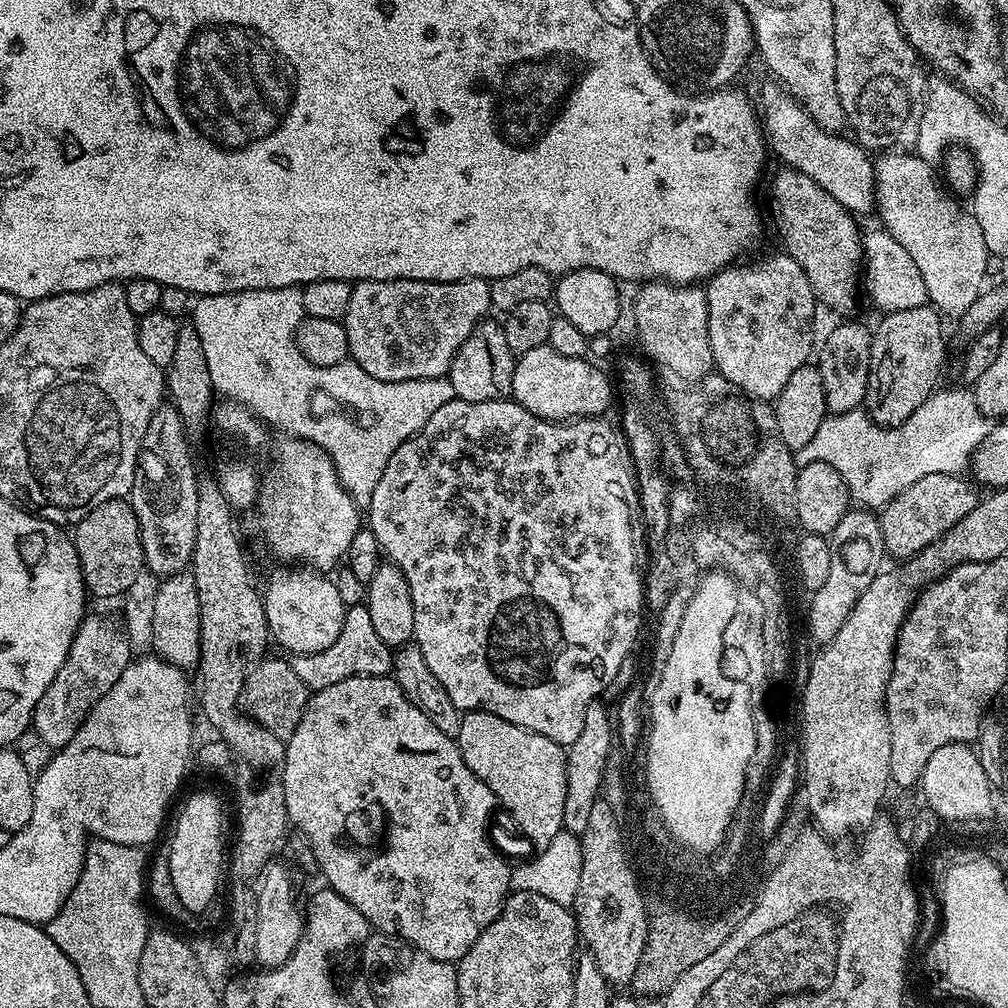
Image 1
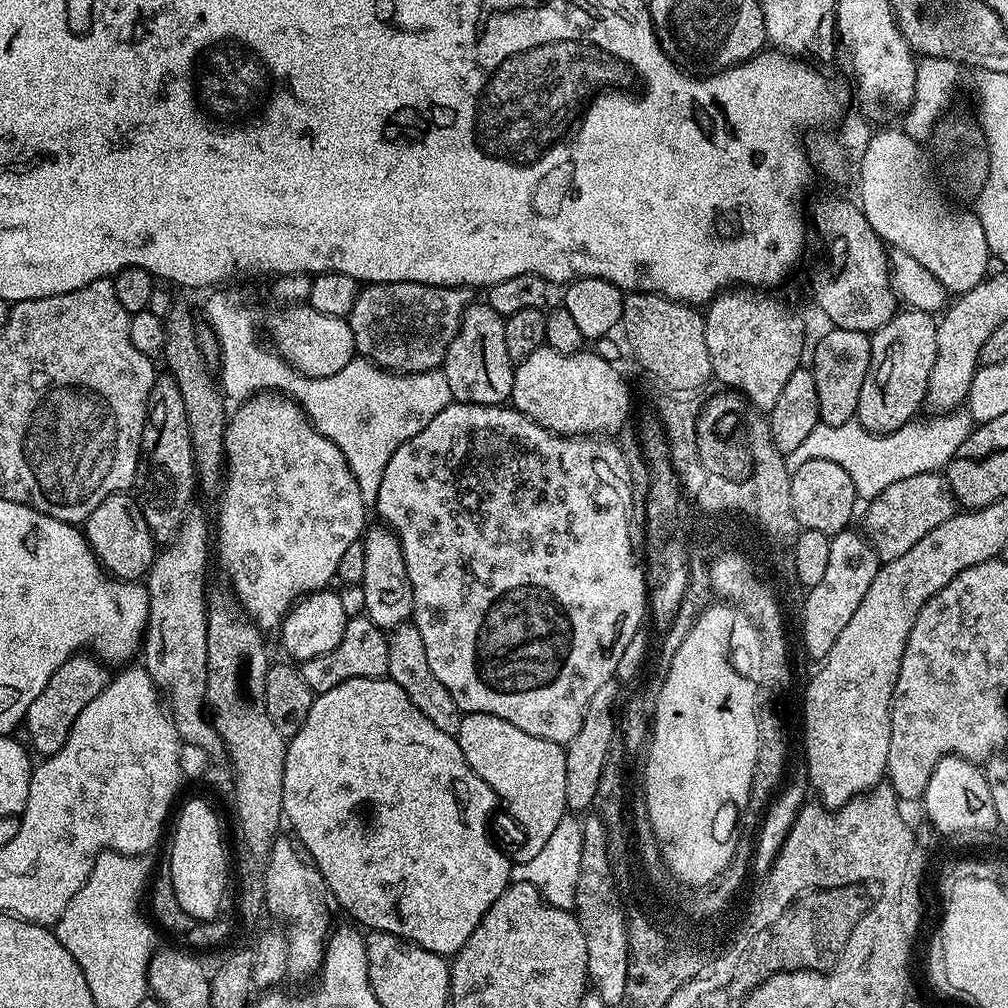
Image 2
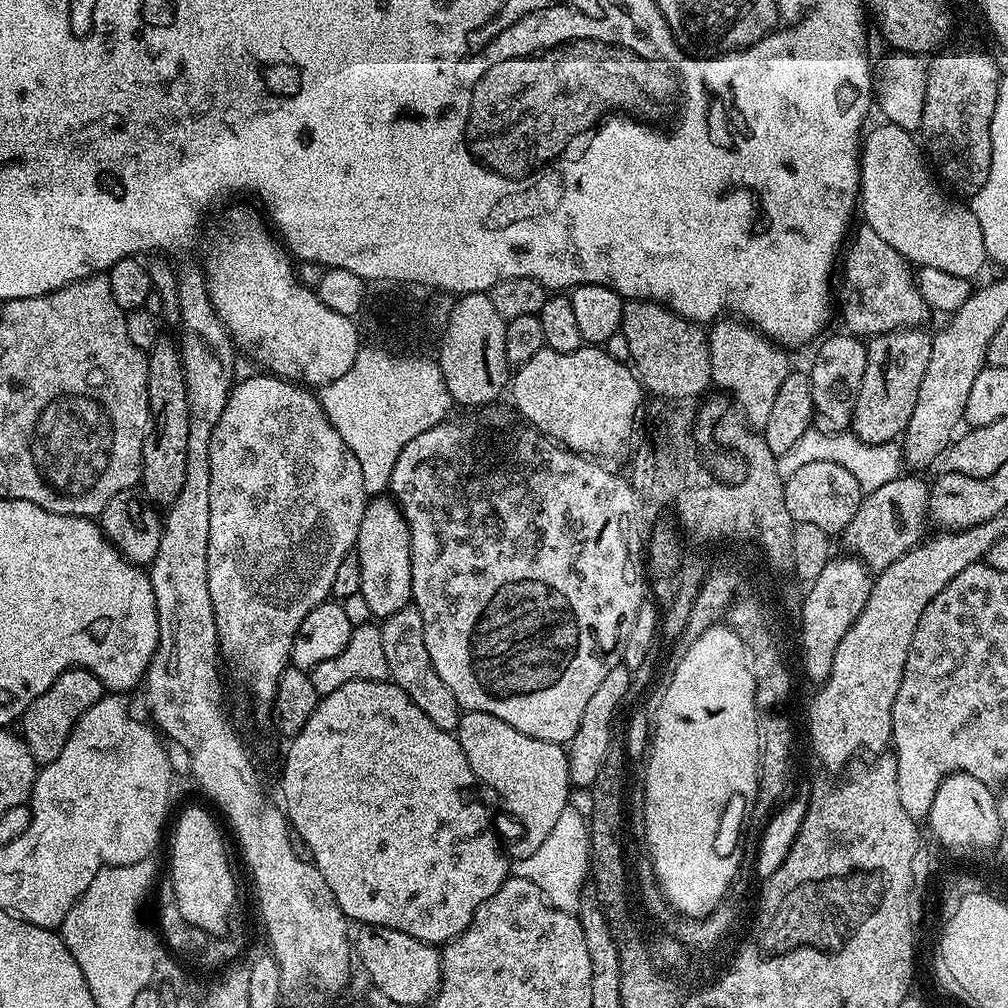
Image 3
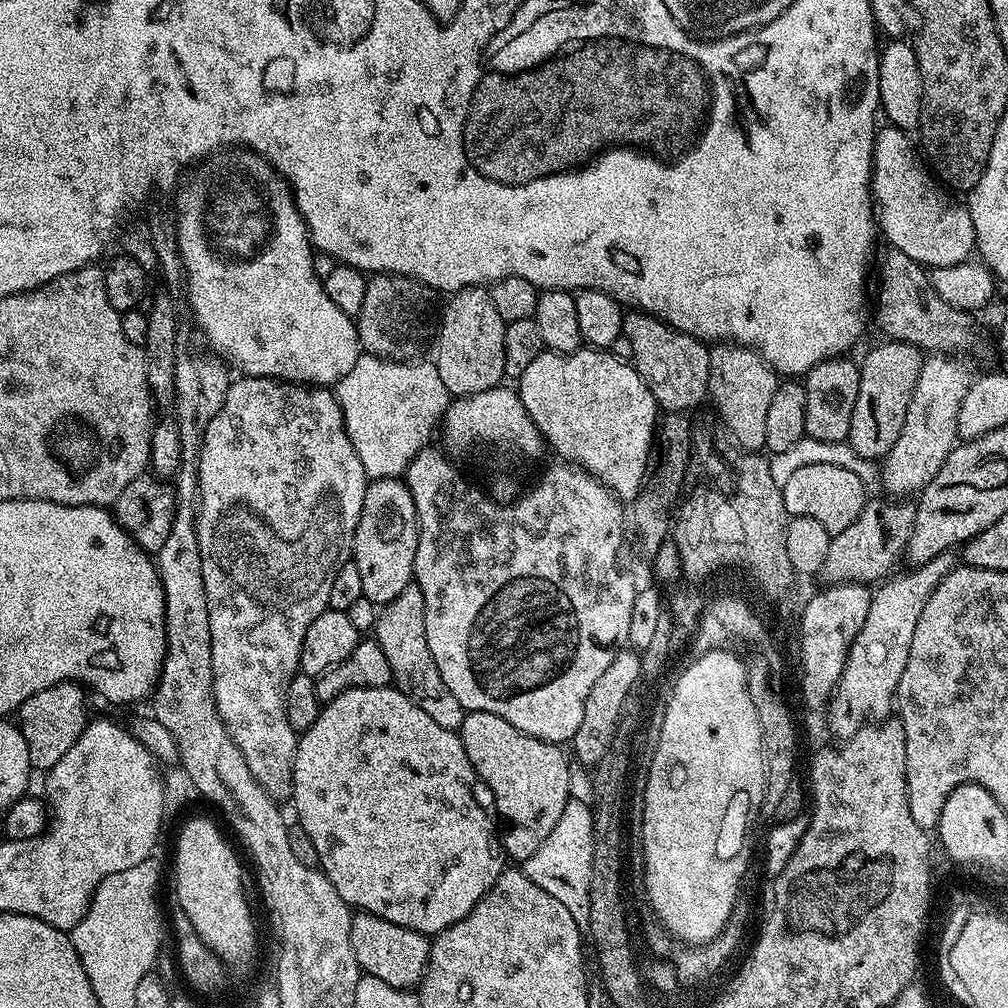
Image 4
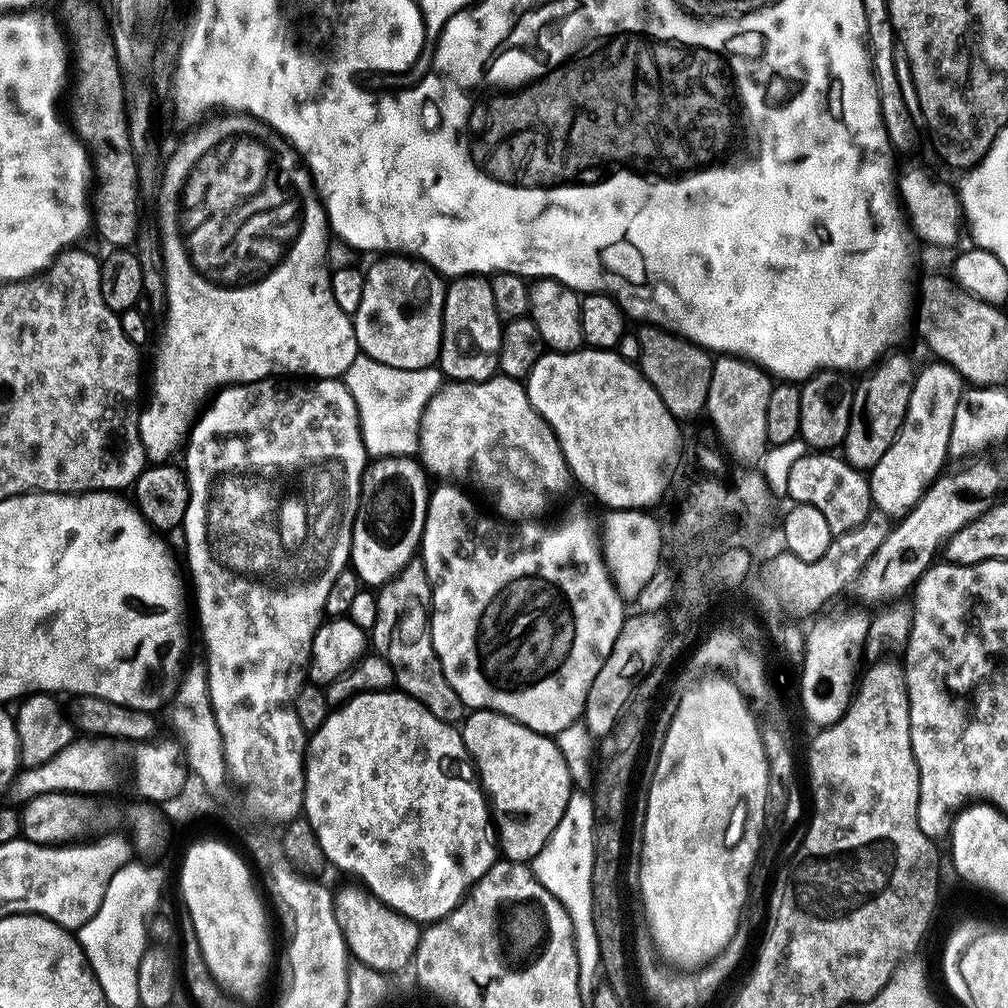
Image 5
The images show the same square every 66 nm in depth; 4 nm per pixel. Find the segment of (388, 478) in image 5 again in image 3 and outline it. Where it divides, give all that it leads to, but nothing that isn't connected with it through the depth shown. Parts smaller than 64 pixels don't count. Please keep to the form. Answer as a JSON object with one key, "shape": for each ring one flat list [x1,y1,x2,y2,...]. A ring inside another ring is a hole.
{"shape":[[376,494,365,503,362,522,358,526,358,538,356,539,354,551,358,554,358,562,360,563,360,569,362,570,362,586,360,587,360,593,362,594,362,598,366,598,366,606,370,606,373,617,383,618,390,614,394,614,398,610,409,607,409,605,412,604,412,551,410,550,410,530,408,529,406,518,402,514,400,505,392,499,391,495]]}

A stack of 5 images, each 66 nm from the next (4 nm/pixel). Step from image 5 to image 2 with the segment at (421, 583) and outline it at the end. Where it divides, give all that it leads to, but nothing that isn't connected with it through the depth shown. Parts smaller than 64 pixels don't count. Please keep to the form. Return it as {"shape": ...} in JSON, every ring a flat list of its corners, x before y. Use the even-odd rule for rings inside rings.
{"shape":[[414,622,399,624,387,633,387,637,390,654,387,679,402,686,410,702,414,702,414,706,418,706,418,710,422,710,422,714,426,714,426,718,430,718,430,722,438,726,438,730,446,730,446,734,455,736,462,715,460,707,456,705,454,698,450,698,450,690,446,690,446,686,442,686,438,678,434,678,434,670,430,670,430,661,426,659,426,645,422,642,422,634,418,634,418,626]]}

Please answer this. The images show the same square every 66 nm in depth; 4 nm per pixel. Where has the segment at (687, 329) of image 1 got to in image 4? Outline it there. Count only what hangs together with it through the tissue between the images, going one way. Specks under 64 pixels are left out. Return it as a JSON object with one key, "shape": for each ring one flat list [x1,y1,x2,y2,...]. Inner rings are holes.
{"shape":[[639,310,625,311,622,335,630,338,632,367,636,369,642,382,646,382,650,394,654,394,657,405,663,411,665,408,665,413,684,414,688,412,687,408,699,409,709,399,710,358,709,345,705,341]]}

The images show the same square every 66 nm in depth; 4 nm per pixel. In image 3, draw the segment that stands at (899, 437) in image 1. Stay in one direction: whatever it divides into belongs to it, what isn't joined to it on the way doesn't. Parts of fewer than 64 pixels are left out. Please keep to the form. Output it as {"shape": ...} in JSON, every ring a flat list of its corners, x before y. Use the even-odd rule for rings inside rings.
{"shape":[[813,427,802,434,802,438,798,438,792,449,786,450,786,454,776,457,776,460,778,472,784,481,790,478,790,474,794,474,794,470,799,470,810,462,838,462,838,466,846,466,846,470,858,478,858,486,864,494,878,490,878,486,886,486,886,482,902,472,902,448,899,443,867,444,853,436,851,431,822,434]]}

